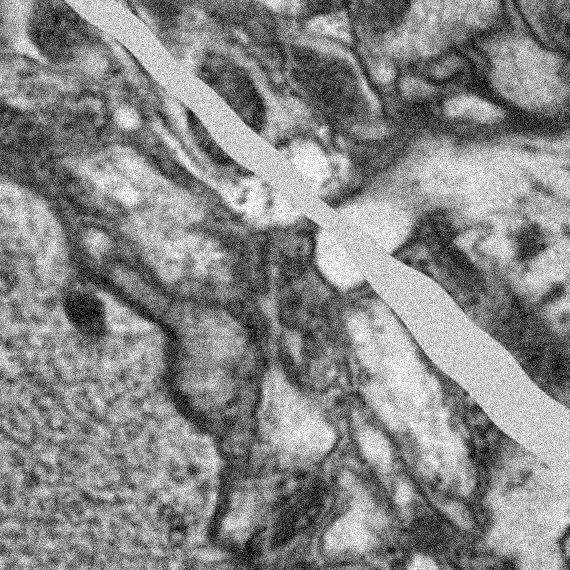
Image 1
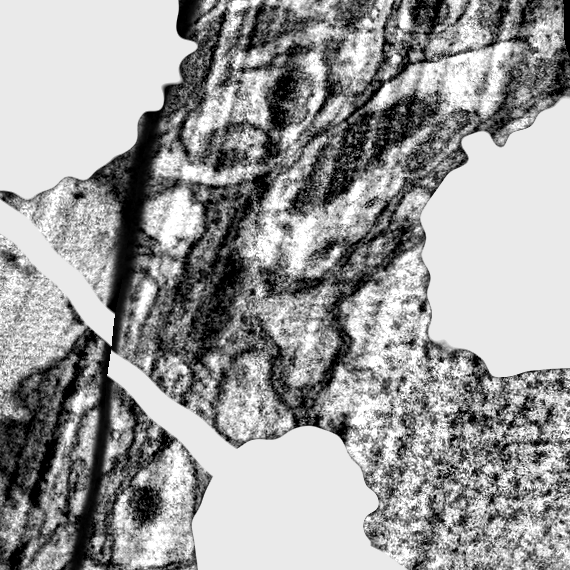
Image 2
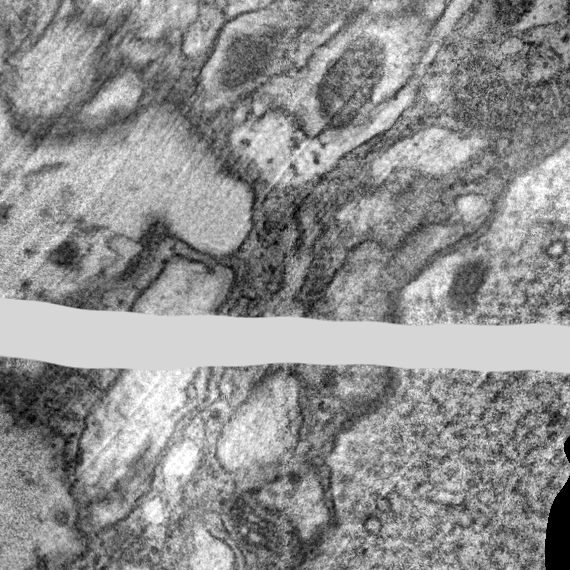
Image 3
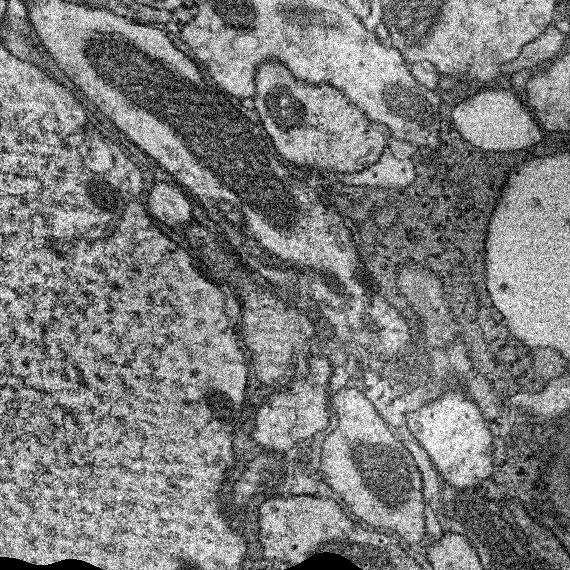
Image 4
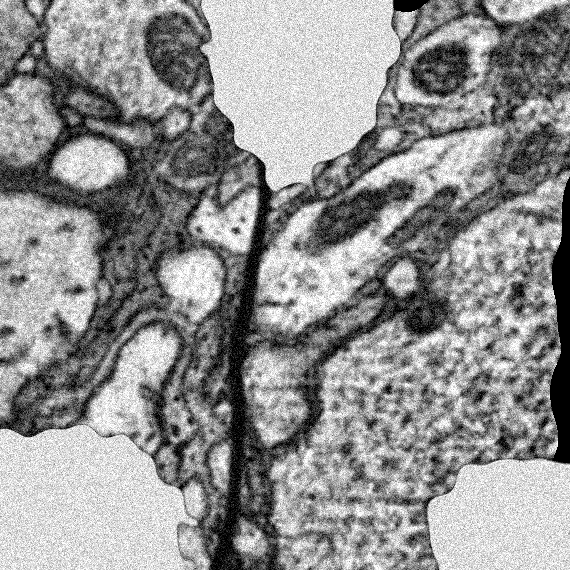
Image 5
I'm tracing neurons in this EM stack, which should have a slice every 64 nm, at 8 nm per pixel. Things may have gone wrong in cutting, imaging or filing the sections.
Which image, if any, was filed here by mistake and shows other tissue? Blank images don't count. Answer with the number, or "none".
none

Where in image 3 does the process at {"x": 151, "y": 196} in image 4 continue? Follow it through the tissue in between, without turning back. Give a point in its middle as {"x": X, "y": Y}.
{"x": 475, "y": 208}

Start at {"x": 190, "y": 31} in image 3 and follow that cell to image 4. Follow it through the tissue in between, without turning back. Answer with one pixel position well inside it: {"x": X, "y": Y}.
{"x": 423, "y": 72}

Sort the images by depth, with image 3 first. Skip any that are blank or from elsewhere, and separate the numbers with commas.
3, 1, 5, 2, 4

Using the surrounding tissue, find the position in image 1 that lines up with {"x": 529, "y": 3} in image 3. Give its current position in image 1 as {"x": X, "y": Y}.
{"x": 30, "y": 33}

